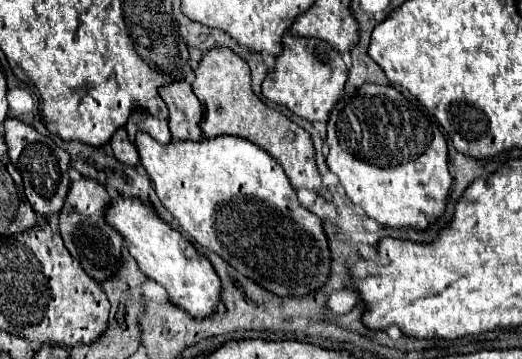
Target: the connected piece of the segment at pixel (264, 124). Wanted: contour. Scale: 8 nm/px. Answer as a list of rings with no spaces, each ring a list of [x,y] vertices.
[[[213,47],[209,49],[197,67],[197,77],[193,81],[193,93],[201,101],[203,117],[201,117],[201,131],[205,137],[217,135],[237,135],[247,141],[253,141],[261,149],[265,149],[285,171],[291,185],[307,187],[321,195],[323,199],[331,199],[329,189],[323,187],[319,181],[319,171],[315,167],[315,151],[309,133],[295,125],[289,117],[281,111],[267,107],[253,91],[251,91],[251,73],[249,65],[235,55],[227,47]]]

